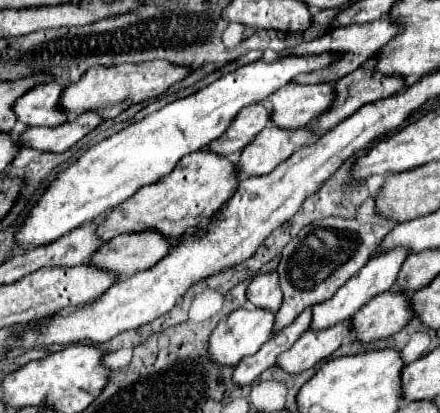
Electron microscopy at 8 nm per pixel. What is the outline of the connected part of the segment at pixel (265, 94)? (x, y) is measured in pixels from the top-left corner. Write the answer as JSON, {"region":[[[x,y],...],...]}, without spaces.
{"region":[[[336,53],[284,55],[272,61],[258,59],[100,141],[50,183],[42,199],[30,211],[24,227],[16,233],[18,245],[48,245],[82,223],[108,213],[108,209],[130,199],[140,187],[156,183],[168,175],[184,155],[208,147],[230,127],[240,109],[268,99],[280,87],[292,83],[296,75],[324,69],[338,59],[340,55]]]}

